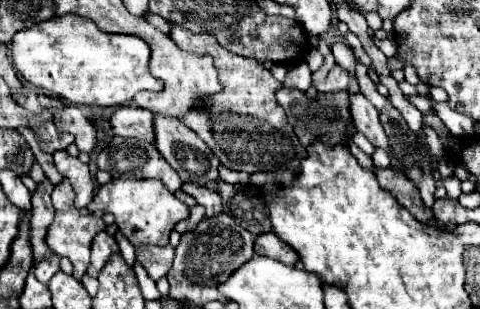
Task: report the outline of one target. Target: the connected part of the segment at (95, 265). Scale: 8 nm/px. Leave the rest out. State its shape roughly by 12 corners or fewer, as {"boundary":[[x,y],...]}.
{"boundary":[[97,234],[87,274],[97,278],[105,260],[119,252],[115,238]]}

